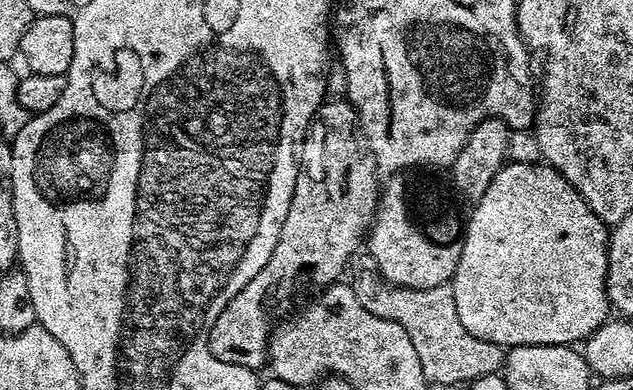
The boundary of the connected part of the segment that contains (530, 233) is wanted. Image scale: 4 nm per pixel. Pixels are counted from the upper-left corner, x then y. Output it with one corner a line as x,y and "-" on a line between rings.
506,162
504,167
495,173
491,185
487,185
487,193
472,204
473,212
467,215
465,224
465,240
461,248
459,265
451,280
455,310
459,313
459,321
463,321
463,329
471,333
471,337
479,337
483,341
491,341
503,348
530,347
531,345
577,345
594,335
607,322
611,315
611,304
607,293
607,265
609,264
610,228
595,213
591,213
591,205
583,201
583,197
554,167
532,163
519,165

